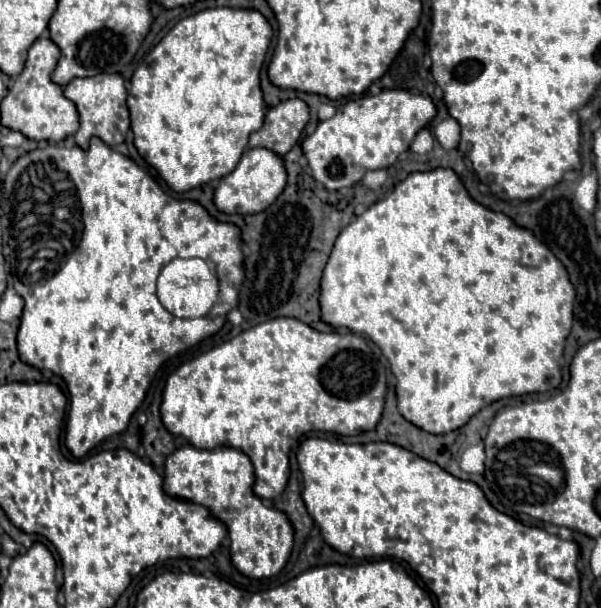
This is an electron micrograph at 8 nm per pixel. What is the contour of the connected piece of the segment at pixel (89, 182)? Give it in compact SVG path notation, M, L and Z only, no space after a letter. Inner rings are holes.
M93 138L91 140L91 146L89 150L81 150L77 146L73 148L65 148L65 146L47 146L43 150L33 150L33 152L27 152L23 156L19 156L15 160L15 164L11 166L11 170L7 172L5 180L3 180L3 196L1 196L1 202L3 202L3 212L5 212L5 228L7 228L7 234L11 238L11 244L15 244L15 256L17 256L17 264L15 264L15 270L13 270L13 286L17 290L17 294L21 294L25 306L23 306L23 314L21 314L21 324L19 324L19 332L17 332L17 352L21 354L21 360L29 366L37 366L39 370L49 370L57 376L63 378L63 382L67 384L67 390L69 390L69 412L67 414L65 425L65 446L69 448L69 452L75 456L75 458L83 458L93 446L101 444L105 438L113 436L113 434L121 434L133 412L137 410L137 406L143 402L145 398L145 392L155 376L155 372L159 370L159 366L169 360L171 356L195 346L195 338L203 338L203 336L209 336L213 332L219 330L219 326L223 324L225 316L231 308L237 306L237 300L239 300L239 286L245 278L245 272L243 272L243 254L239 250L239 228L233 226L233 224L225 224L225 222L217 222L213 220L207 210L203 206L199 206L197 202L189 202L189 200L175 200L171 198L169 194L165 194L161 190L161 186L155 182L155 178L151 178L147 172L143 172L131 158L111 150L107 144L103 144L99 138ZM41 212L41 228L35 220L35 216L39 216ZM25 220L29 220L31 224L35 226L29 226L29 228L21 228L21 224L25 224ZM173 258L203 258L209 266L209 270L213 270L213 274L217 276L219 280L219 302L217 302L217 310L221 312L217 320L213 318L199 318L199 320L185 320L185 318L177 318L173 314L169 314L161 302L157 300L155 296L155 280L161 272L161 268L165 266L165 262L171 262Z

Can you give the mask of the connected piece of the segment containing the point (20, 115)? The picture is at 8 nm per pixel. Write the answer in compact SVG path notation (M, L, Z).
M41 36L29 48L29 56L23 72L15 78L11 90L1 102L1 124L9 130L21 132L25 138L41 142L59 142L75 134L79 128L79 114L71 100L63 96L61 86L51 82L51 72L59 60L59 48L47 38Z

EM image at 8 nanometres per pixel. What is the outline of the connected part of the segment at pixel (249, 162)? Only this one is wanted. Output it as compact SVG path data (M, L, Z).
M249 148L243 152L237 168L219 180L213 202L223 214L257 214L275 202L285 188L285 182L287 172L283 168L283 160L275 152L265 148Z

